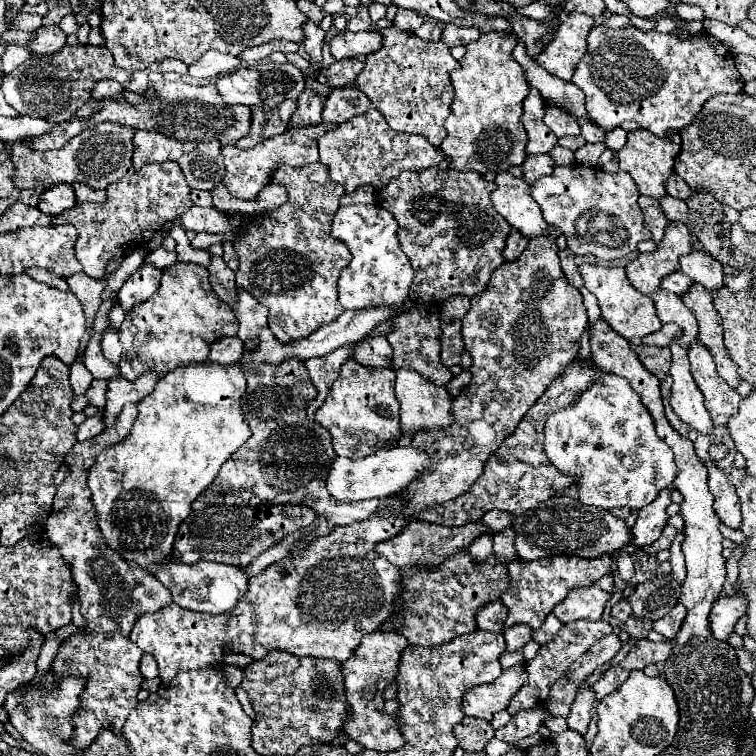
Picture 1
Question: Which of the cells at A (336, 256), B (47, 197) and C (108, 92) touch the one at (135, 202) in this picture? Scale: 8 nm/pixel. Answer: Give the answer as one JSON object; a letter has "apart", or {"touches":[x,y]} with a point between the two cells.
{"A":{"touches":[184,212]},"B":{"touches":[65,210]},"C":"apart"}

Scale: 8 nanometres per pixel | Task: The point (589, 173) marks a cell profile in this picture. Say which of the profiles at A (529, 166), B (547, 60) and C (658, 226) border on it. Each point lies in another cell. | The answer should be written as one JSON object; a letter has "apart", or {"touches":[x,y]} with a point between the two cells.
{"A":{"touches":[544,176]},"B":"apart","C":{"touches":[643,216]}}

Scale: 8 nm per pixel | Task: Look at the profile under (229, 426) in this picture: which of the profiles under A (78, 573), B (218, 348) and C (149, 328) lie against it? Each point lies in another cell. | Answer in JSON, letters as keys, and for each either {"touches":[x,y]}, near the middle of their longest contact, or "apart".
{"A":{"touches":[90,490]},"B":{"touches":[223,364]},"C":{"touches":[183,365]}}

